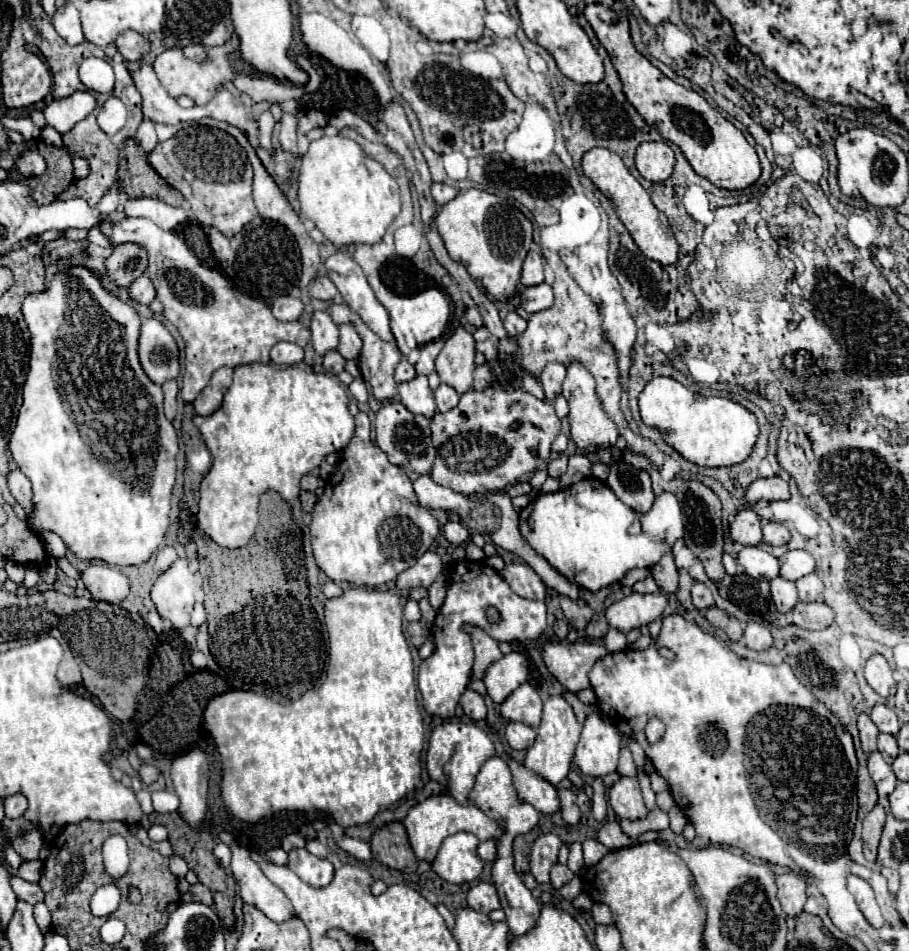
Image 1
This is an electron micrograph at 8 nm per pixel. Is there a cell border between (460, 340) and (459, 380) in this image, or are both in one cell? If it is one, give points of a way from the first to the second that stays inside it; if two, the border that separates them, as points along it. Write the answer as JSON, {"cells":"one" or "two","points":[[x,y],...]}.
{"cells":"one","points":[[458,360]]}

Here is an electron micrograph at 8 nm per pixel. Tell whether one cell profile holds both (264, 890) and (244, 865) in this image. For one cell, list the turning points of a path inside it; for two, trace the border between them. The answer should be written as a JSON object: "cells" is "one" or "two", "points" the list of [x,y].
{"cells":"one","points":[[251,881]]}

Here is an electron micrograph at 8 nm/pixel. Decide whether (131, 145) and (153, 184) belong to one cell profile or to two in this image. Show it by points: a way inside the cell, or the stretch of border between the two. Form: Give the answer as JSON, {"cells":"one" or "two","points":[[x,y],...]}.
{"cells":"one","points":[[139,165]]}

